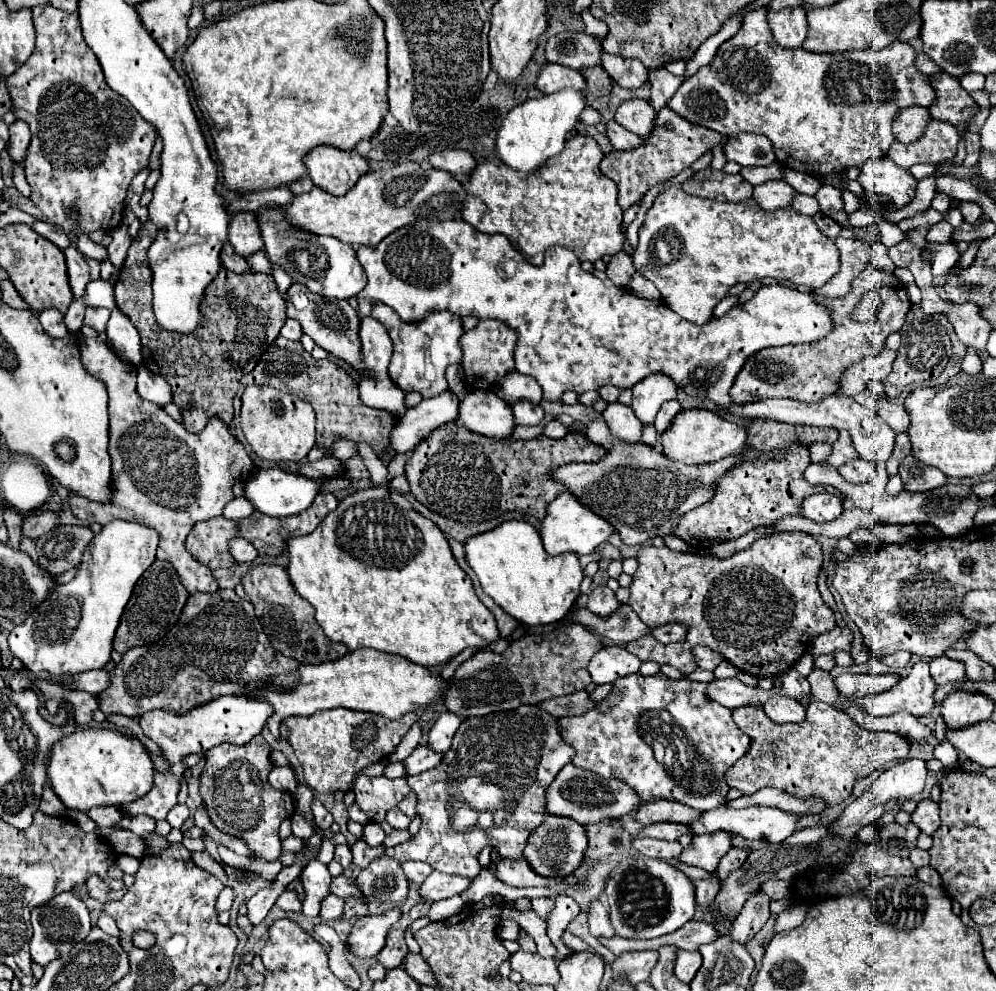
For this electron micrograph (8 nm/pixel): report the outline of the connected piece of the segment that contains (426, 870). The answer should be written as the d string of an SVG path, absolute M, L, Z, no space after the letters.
M409 861L409 863L403 863L403 871L405 871L405 875L407 875L407 879L409 879L411 883L421 885L421 883L429 877L429 873L431 873L433 869L431 869L427 863Z

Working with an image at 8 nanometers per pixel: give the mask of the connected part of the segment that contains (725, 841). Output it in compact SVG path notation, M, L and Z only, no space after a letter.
M717 831L717 835L697 835L691 845L681 851L679 861L705 871L715 871L717 863L731 847L731 835L725 835L725 831Z

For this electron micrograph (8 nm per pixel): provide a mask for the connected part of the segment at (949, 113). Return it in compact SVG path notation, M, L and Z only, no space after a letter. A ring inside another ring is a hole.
M939 71L929 77L929 83L935 91L935 101L929 105L929 115L933 119L947 121L961 131L967 129L979 107L973 97L961 87L959 79L953 79L953 75Z

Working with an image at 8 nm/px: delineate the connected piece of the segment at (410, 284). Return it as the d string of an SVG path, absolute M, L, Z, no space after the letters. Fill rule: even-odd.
M463 219L417 221L401 227L389 233L377 247L359 247L357 259L367 275L367 287L357 295L357 311L361 317L369 315L371 307L381 301L395 309L395 313L407 323L421 321L431 311L451 311L457 317L471 315L477 319L497 319L517 331L515 369L523 375L535 377L547 401L559 401L565 391L583 393L599 389L601 385L631 389L647 375L663 373L689 397L711 401L727 409L731 403L729 389L749 355L765 347L811 343L823 339L833 327L831 313L815 303L811 293L799 293L779 283L763 285L751 301L733 305L729 313L719 319L713 317L705 325L693 325L661 301L635 297L623 287L609 285L595 275L585 273L579 259L567 247L549 247L543 265L535 267L523 259L505 235L479 233Z

